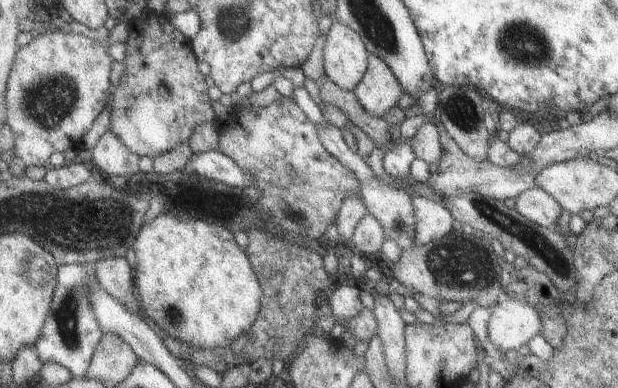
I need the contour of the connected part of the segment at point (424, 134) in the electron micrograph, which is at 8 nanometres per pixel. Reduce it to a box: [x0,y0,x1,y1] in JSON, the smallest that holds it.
[411,120,443,165]

